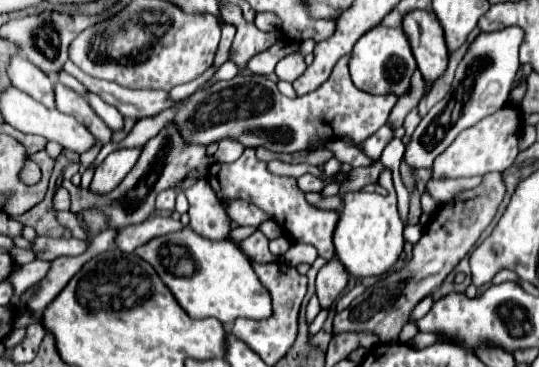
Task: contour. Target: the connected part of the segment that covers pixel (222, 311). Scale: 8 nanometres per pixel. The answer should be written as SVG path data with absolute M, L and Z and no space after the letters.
M185 228L153 238L135 252L157 270L181 308L195 320L217 318L225 326L231 326L237 318L265 320L273 314L269 292L261 286L261 280L257 280L251 260L229 240L213 242L195 234L191 228Z

